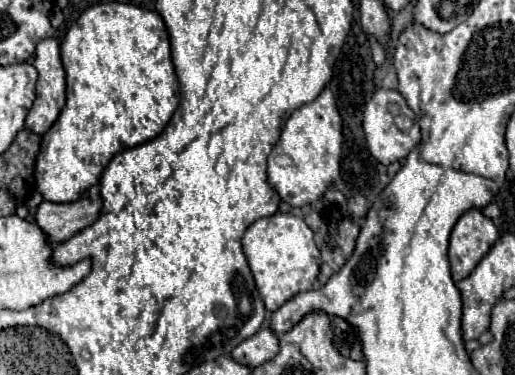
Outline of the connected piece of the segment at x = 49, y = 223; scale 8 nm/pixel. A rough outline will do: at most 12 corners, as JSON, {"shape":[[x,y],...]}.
{"shape":[[98,190],[68,204],[42,202],[34,224],[60,244],[94,224]]}

